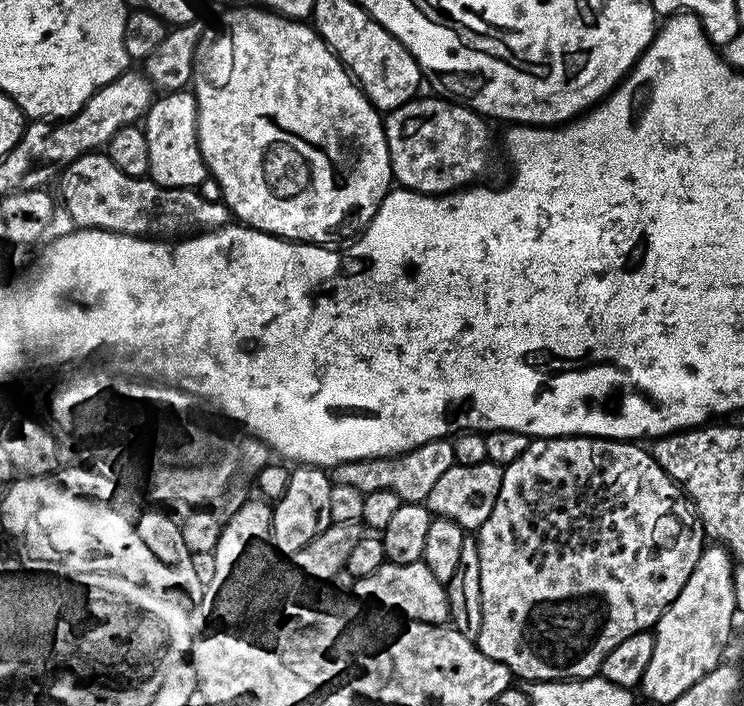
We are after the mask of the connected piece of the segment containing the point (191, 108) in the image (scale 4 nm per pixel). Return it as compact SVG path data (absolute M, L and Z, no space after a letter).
M191 91L165 92L157 95L148 107L148 115L142 121L146 134L146 143L150 145L150 170L148 176L155 182L167 188L199 189L200 183L210 174L202 158L202 150L198 142L198 110L196 98Z

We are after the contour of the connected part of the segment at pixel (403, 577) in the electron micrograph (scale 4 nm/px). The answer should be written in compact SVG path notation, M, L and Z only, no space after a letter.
M385 562L381 568L374 570L374 574L366 574L366 578L352 580L350 586L353 594L361 600L359 601L361 605L377 604L378 607L388 611L385 613L395 614L404 620L417 620L423 624L449 623L447 587L438 582L438 578L434 578L434 574L430 574L430 570L422 562L419 564Z

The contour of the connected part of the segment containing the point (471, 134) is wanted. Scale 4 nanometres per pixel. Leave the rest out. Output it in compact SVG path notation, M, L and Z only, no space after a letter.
M436 94L424 95L417 95L416 99L398 106L383 117L393 181L399 187L427 196L443 196L445 192L475 185L479 181L476 179L488 168L488 151L492 148L492 136L488 133L489 121L473 108L458 104L455 100Z

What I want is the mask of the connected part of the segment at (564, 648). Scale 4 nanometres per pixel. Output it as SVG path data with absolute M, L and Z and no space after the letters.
M553 436L551 438L536 438L526 446L526 451L523 452L522 458L517 458L515 462L507 464L503 469L503 473L502 486L498 490L498 498L494 502L494 510L490 510L490 518L486 518L486 522L482 522L482 526L478 530L478 535L475 537L476 545L478 546L480 589L482 590L482 630L475 640L476 644L482 650L482 654L486 654L486 658L494 658L494 662L502 662L502 666L509 668L513 677L520 679L521 676L524 682L535 682L537 680L588 680L599 673L602 662L606 662L606 654L610 654L610 650L614 650L614 646L619 646L625 638L630 638L630 634L649 631L649 629L660 621L662 614L672 605L674 598L678 598L679 592L686 585L686 580L693 573L694 566L697 565L699 556L706 547L706 533L700 527L700 522L693 509L692 501L685 496L683 488L675 480L671 480L668 477L666 470L662 470L662 466L658 466L658 462L654 462L652 453L647 447L641 446L636 442L606 440L598 436Z

